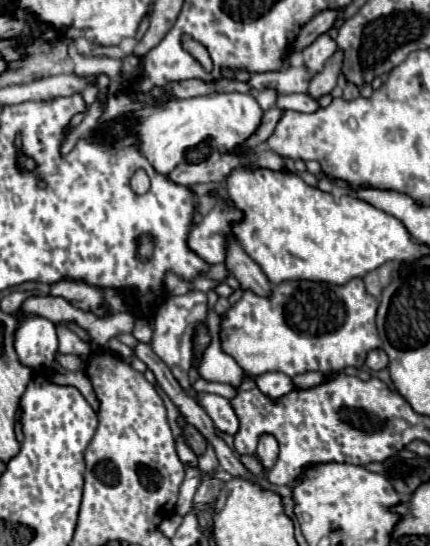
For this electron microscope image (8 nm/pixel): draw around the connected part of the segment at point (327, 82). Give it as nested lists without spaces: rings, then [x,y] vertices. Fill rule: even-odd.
[[[338,51],[330,59],[330,63],[326,63],[324,71],[320,71],[318,75],[312,77],[308,95],[312,99],[320,99],[322,95],[328,95],[336,87],[336,83],[338,83]]]

